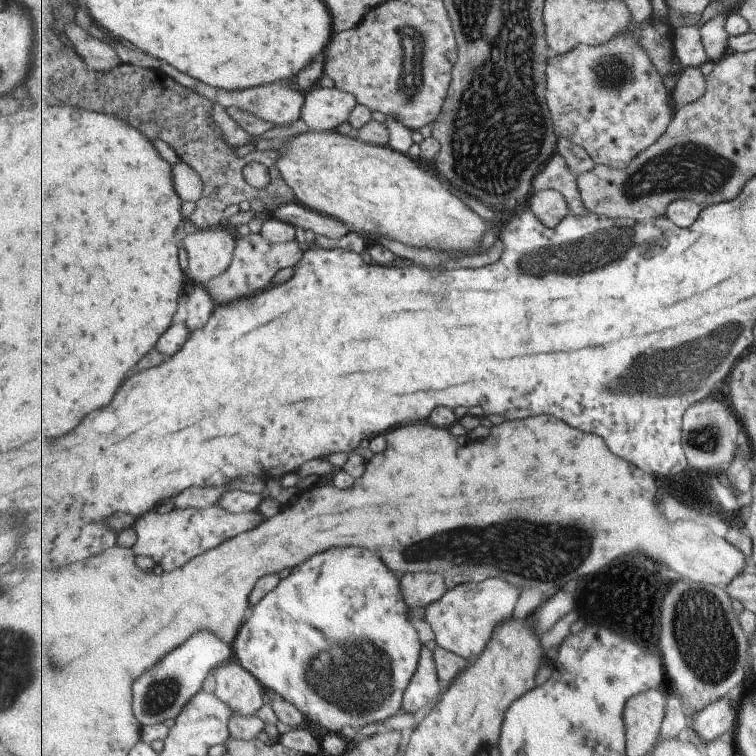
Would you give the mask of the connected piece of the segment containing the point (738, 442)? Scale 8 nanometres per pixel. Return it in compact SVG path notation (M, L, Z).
M712 396L687 410L687 418L683 420L683 444L686 446L689 464L693 468L701 472L720 468L721 472L721 462L729 462L730 466L734 458L738 457L738 450L743 449L744 445L748 447L750 438L743 421L738 418L727 398L719 401Z

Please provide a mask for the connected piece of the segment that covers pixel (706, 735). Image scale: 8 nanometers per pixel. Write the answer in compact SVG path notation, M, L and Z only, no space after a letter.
M722 698L695 714L689 721L701 740L710 743L723 737L727 730L734 731L738 723L740 701Z

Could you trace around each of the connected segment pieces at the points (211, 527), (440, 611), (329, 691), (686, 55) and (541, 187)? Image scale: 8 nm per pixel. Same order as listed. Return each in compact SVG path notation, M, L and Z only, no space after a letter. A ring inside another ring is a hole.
M219 504L211 505L207 510L193 510L193 507L189 507L187 510L171 510L167 514L151 512L134 524L137 538L132 548L136 555L150 556L158 570L172 571L185 566L190 560L217 548L238 534L256 529L265 520L258 510L233 513Z
M493 577L481 582L461 583L425 608L422 611L423 618L434 631L437 646L469 660L483 654L493 638L495 628L513 618L520 590L520 587L515 588L509 580Z
M355 546L332 548L324 553L312 556L299 565L299 568L295 567L287 578L281 580L277 588L274 588L265 598L262 598L261 602L252 607L248 621L243 625L237 640L234 642L234 659L241 662L251 674L255 675L255 678L259 679L260 683L263 683L267 688L271 688L287 702L294 704L307 720L323 726L329 733L339 733L341 730L347 730L347 725L360 729L367 724L373 724L373 722L383 722L385 724L388 719L403 712L404 694L407 692L410 682L415 678L417 662L420 661L422 654L423 644L421 644L419 634L411 626L409 616L407 616L410 609L411 607L402 595L401 577L393 574L375 552L371 552L369 548L361 548L361 546L359 548L355 548Z
M693 25L680 27L675 34L674 51L683 68L703 66L710 60L702 41L701 28L693 28Z
M555 153L551 162L535 177L535 192L553 189L561 192L570 206L570 214L583 216L586 209L579 185L578 175L570 169L564 156Z

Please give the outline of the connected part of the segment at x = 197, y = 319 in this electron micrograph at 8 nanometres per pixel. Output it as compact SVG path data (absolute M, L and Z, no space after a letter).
M190 283L188 298L185 301L186 319L184 321L187 330L203 328L216 309L216 302L210 292L203 285Z

